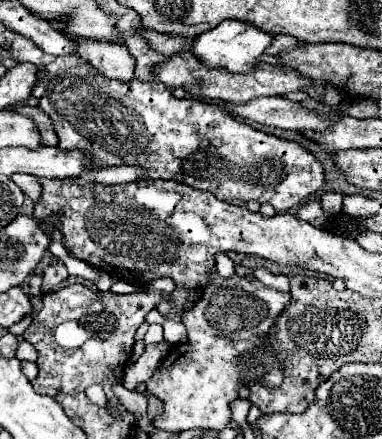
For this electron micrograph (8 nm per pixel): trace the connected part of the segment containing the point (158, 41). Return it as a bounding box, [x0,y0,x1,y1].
[142,29,188,57]

